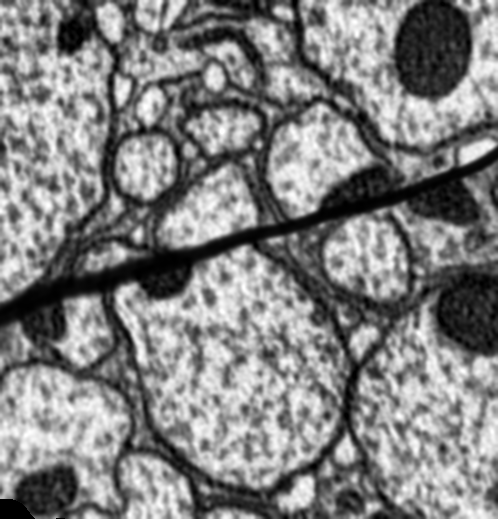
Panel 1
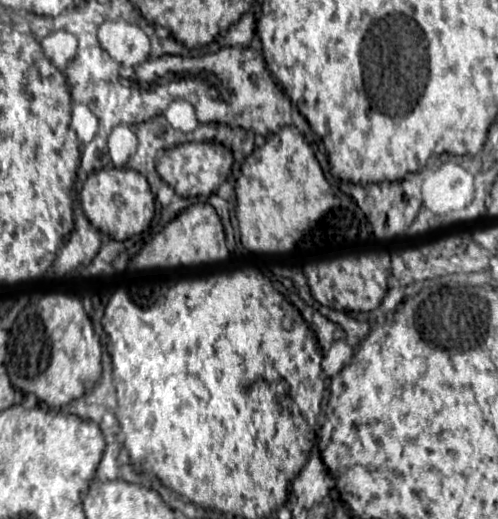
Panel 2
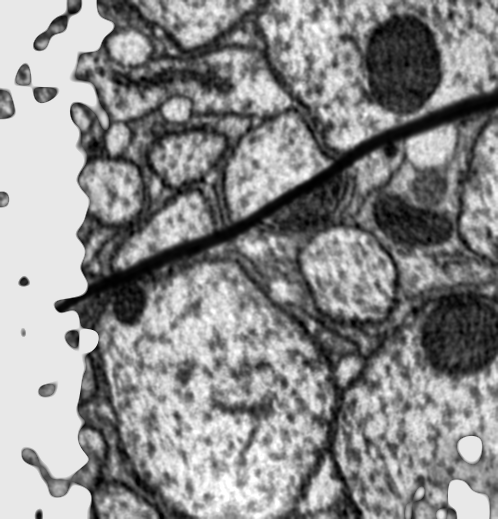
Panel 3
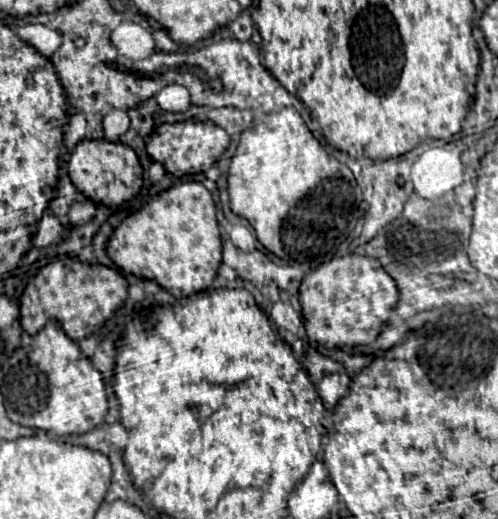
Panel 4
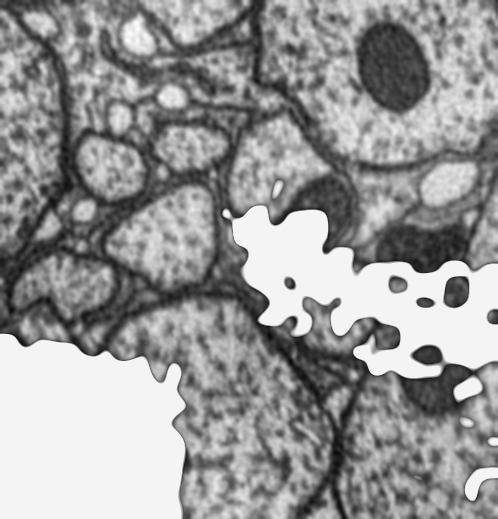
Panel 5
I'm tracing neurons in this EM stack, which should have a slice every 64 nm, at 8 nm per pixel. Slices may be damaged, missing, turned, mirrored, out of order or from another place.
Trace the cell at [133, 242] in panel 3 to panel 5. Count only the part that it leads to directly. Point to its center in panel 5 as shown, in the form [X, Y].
[174, 241]

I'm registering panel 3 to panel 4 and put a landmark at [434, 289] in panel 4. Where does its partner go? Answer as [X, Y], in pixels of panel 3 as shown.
[432, 271]

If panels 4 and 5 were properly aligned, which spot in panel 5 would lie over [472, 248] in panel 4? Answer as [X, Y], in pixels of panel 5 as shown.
[466, 254]

